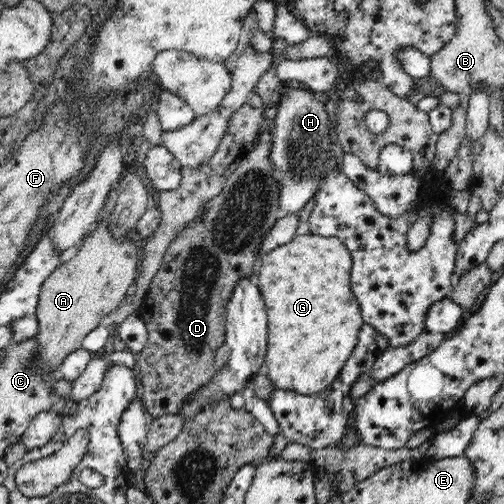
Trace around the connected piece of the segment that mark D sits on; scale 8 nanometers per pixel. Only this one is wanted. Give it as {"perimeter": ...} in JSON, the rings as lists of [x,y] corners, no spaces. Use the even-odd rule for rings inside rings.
{"perimeter":[[[272,141],[259,142],[250,154],[240,162],[240,166],[226,180],[222,192],[205,204],[201,219],[194,219],[184,227],[169,244],[163,263],[151,282],[142,308],[138,310],[144,319],[148,344],[136,355],[139,398],[149,419],[162,415],[180,414],[185,402],[198,390],[206,388],[220,370],[216,367],[216,351],[225,344],[226,304],[236,282],[252,274],[252,264],[256,260],[256,248],[262,244],[268,230],[280,217],[278,194],[280,182],[270,163]]]}

